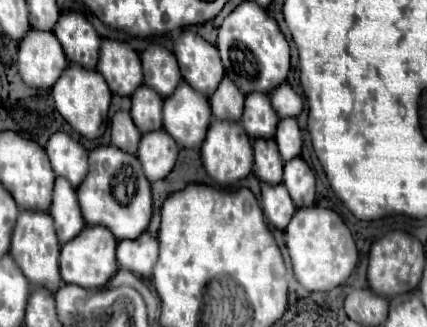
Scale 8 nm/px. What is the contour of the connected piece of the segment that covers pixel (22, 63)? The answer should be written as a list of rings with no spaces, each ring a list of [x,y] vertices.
[[[30,30],[20,40],[18,72],[28,86],[50,90],[66,66],[64,50],[60,50],[60,42],[52,32]]]

